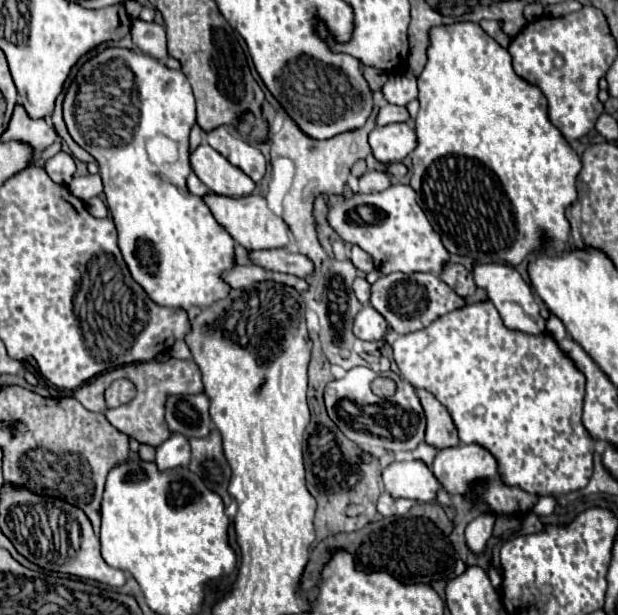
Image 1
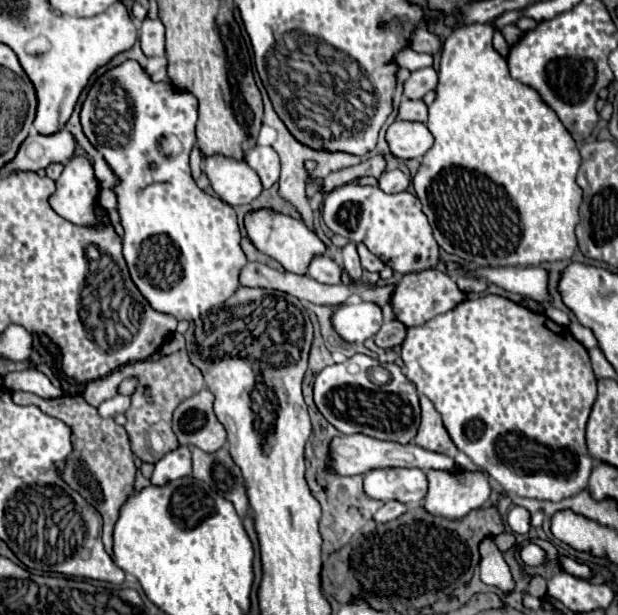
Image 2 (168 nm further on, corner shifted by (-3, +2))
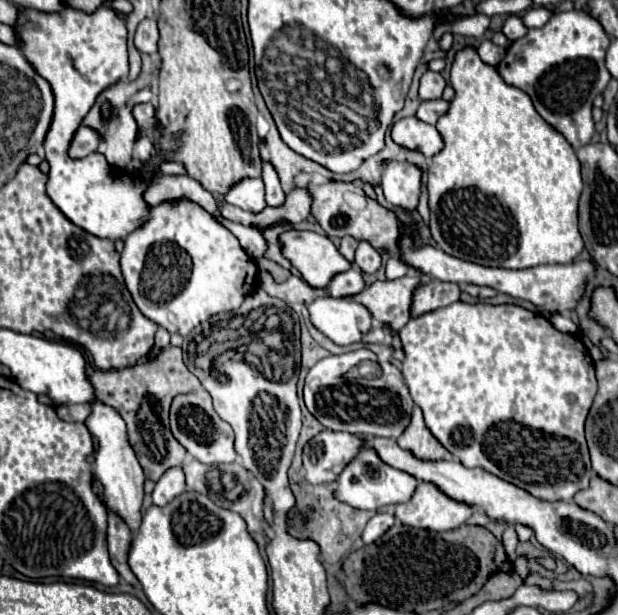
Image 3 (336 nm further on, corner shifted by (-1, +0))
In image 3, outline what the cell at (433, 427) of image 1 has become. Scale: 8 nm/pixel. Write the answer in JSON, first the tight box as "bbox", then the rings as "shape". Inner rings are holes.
{"bbox":[397,406,453,460],"shape":[[[415,406],[413,414],[411,414],[411,422],[405,428],[405,432],[397,438],[397,444],[409,452],[413,452],[415,458],[421,460],[449,460],[453,458],[449,454],[449,450],[445,450],[437,438],[433,438],[433,434],[429,432],[429,428],[423,422],[423,414],[421,410]]]}

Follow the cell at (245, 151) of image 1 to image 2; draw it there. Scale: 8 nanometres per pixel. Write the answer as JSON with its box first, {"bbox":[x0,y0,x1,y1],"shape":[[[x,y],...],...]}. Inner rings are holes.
{"bbox":[245,146,279,188],"shape":[[[255,146],[247,152],[245,162],[259,174],[265,188],[273,186],[279,180],[279,156],[269,146]]]}

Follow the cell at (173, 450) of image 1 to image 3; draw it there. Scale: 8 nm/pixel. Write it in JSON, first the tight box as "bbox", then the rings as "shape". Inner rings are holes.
{"bbox":[153,468,185,506],"shape":[[[181,468],[167,470],[153,490],[153,504],[155,506],[167,506],[177,494],[185,492],[185,474]]]}

